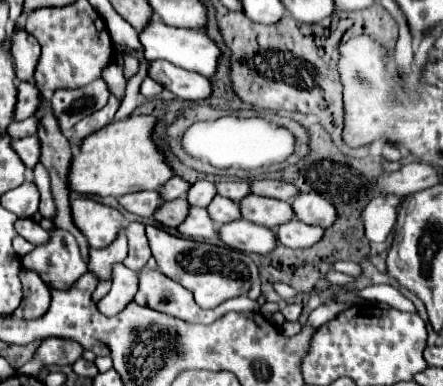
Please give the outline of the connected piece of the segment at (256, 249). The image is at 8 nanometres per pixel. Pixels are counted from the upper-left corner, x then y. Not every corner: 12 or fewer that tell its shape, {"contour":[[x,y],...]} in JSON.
{"contour":[[245,218],[221,226],[219,236],[247,254],[269,254],[273,230]]}

